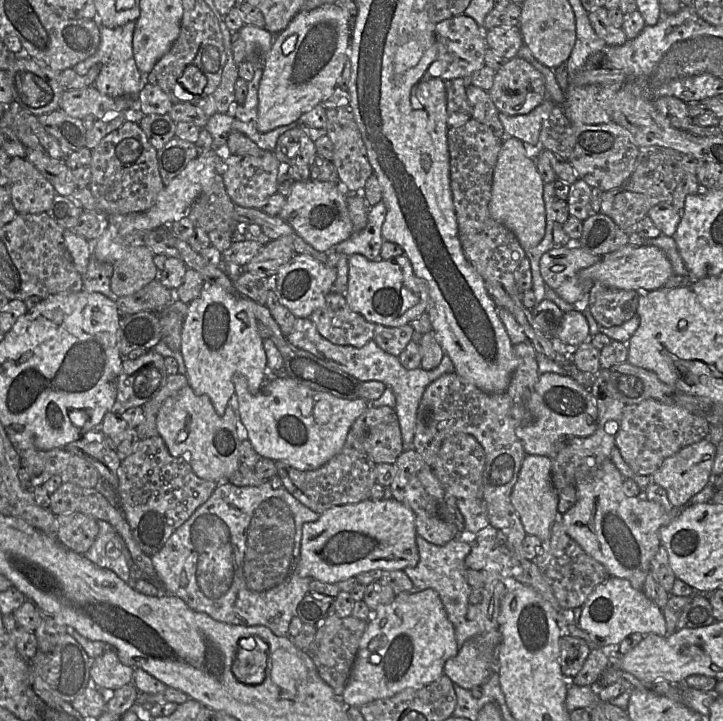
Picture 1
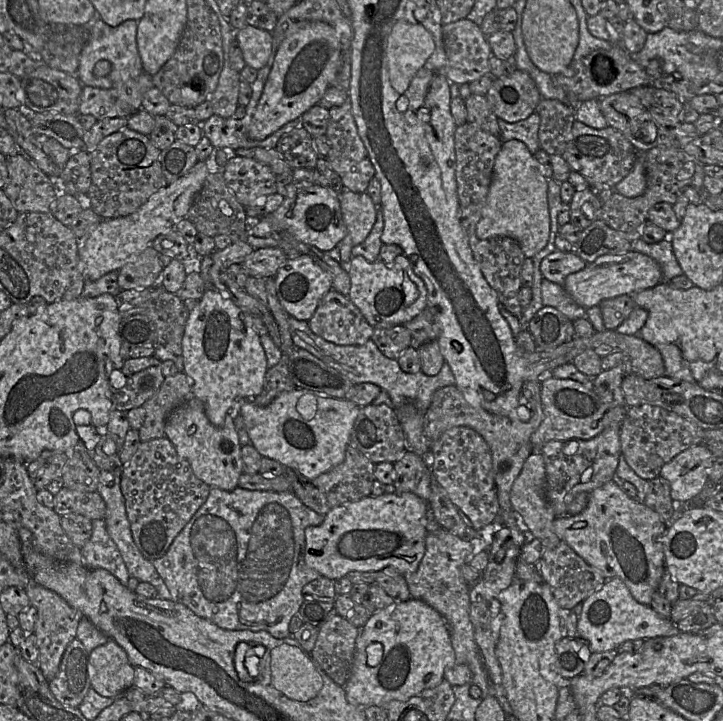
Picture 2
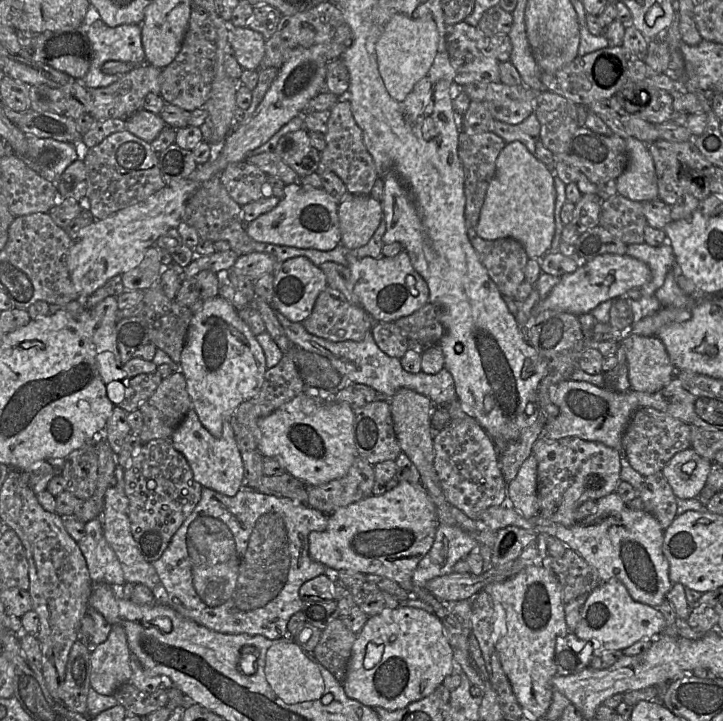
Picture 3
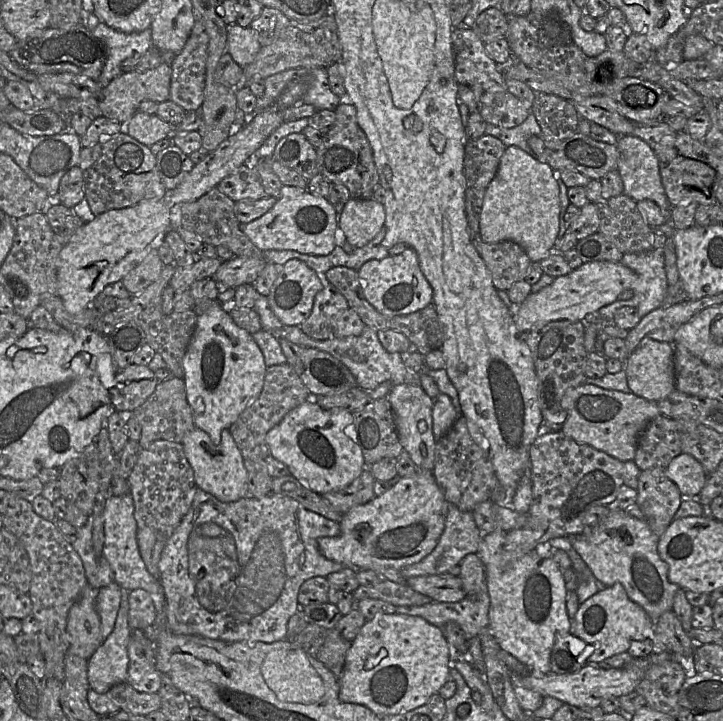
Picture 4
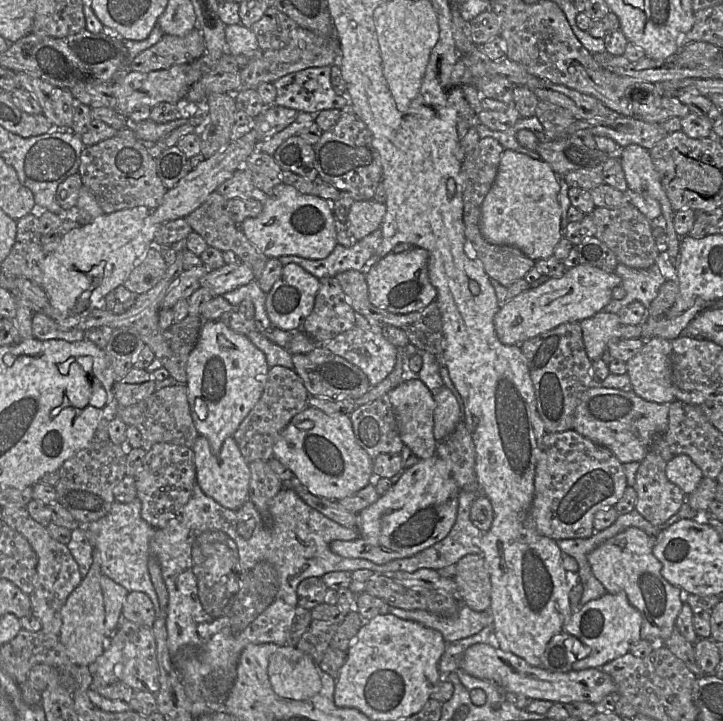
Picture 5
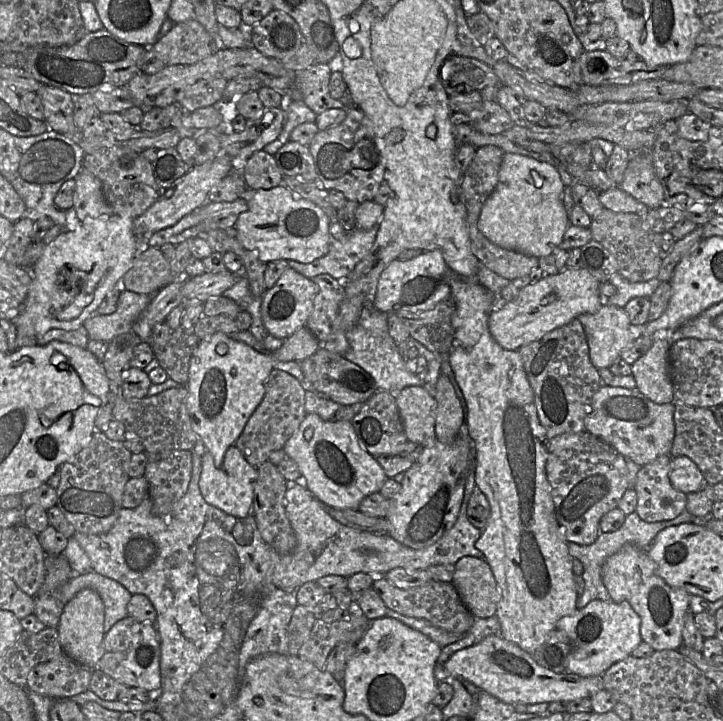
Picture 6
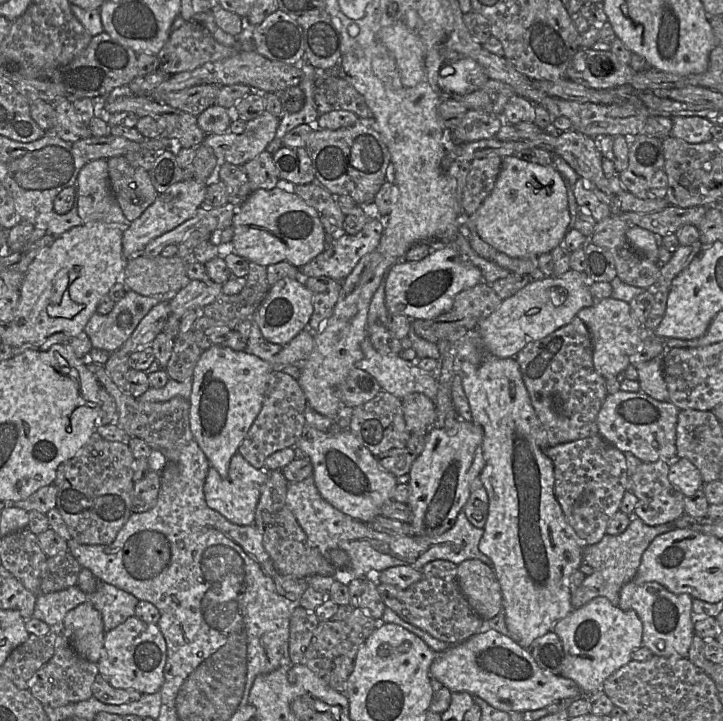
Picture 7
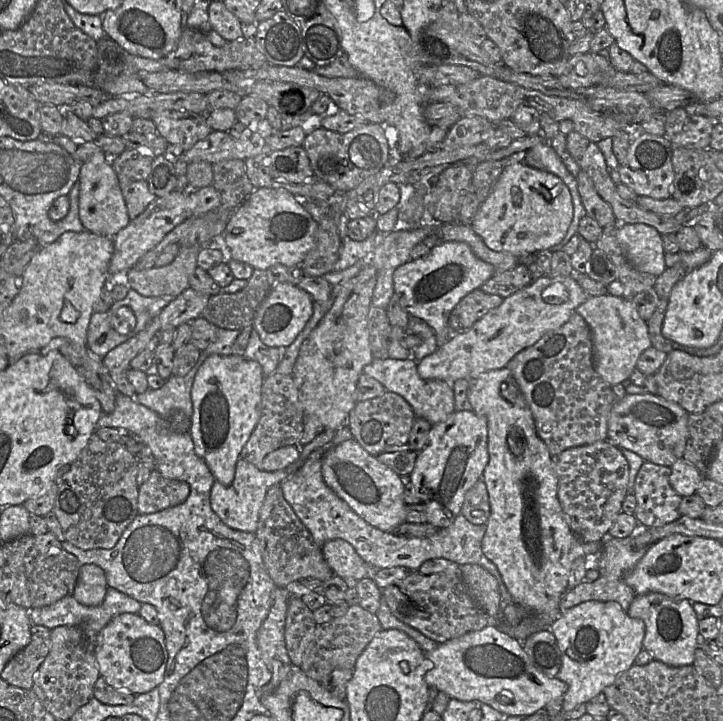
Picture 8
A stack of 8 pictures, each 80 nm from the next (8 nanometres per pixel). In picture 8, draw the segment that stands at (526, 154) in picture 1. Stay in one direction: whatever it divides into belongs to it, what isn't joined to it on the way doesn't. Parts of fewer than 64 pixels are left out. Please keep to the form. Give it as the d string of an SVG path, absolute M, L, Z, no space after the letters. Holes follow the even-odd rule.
M514 163L503 168L493 190L481 203L469 226L479 235L486 246L495 252L506 252L517 257L535 256L559 244L573 219L573 203L570 191L556 175L544 172L524 163Z

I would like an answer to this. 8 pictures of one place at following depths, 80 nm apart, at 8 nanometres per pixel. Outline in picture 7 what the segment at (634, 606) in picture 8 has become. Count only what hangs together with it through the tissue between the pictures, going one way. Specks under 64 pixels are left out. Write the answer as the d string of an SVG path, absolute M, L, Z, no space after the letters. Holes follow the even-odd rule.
M635 581L626 583L620 592L619 608L622 610L635 610L643 623L642 645L649 648L654 655L663 657L688 657L689 648L695 635L695 616L692 609L694 598L687 594L674 594L657 582L637 584Z

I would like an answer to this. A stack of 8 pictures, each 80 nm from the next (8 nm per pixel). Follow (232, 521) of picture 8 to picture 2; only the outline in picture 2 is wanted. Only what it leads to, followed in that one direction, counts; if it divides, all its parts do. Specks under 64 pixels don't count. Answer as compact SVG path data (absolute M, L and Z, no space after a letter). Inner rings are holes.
M192 397L170 413L165 424L165 436L172 442L178 455L190 464L198 479L210 487L225 491L238 487L239 477L243 473L243 462L241 445L230 410L223 425L214 426L206 416L204 403Z

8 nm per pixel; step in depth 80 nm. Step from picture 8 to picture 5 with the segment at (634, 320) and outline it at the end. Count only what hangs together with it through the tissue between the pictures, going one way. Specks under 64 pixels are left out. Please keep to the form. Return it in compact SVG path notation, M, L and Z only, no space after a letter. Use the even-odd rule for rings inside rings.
M600 311L591 318L580 322L583 341L587 355L591 361L603 358L607 345L612 339L619 337L622 325L618 314Z

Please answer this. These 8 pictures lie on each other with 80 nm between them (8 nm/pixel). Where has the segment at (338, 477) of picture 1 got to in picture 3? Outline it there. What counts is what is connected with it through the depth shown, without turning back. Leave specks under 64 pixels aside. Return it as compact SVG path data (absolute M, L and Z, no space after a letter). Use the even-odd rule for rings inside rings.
M358 455L347 474L342 478L334 479L318 486L306 485L308 493L307 505L330 515L341 507L348 506L372 495L374 481L374 466Z

